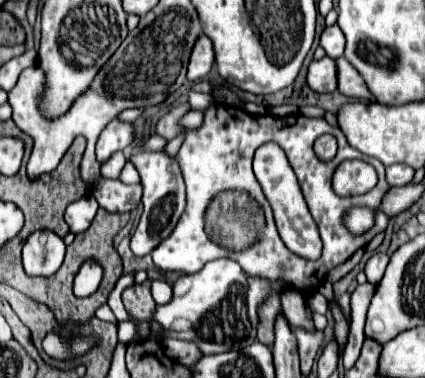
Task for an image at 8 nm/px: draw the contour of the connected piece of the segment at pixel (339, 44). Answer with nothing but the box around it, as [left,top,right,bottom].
[320,24,346,58]

